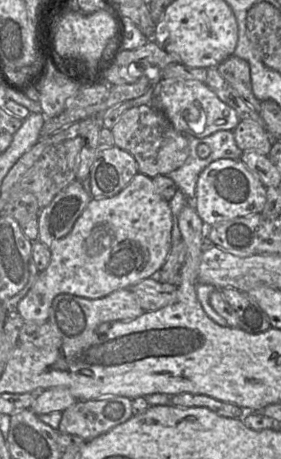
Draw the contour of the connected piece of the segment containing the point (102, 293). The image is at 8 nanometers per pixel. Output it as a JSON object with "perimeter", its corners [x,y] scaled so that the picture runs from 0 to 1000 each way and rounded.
{"perimeter":[[[484,379],[466,397],[399,429],[327,434],[270,479],[256,501],[174,540],[181,564],[117,625],[64,662],[64,680],[89,699],[157,704],[171,695],[189,651],[249,641],[313,651],[356,651],[409,634],[456,630],[537,606],[587,573],[609,540],[616,475],[598,438],[555,416],[541,388]]]}

